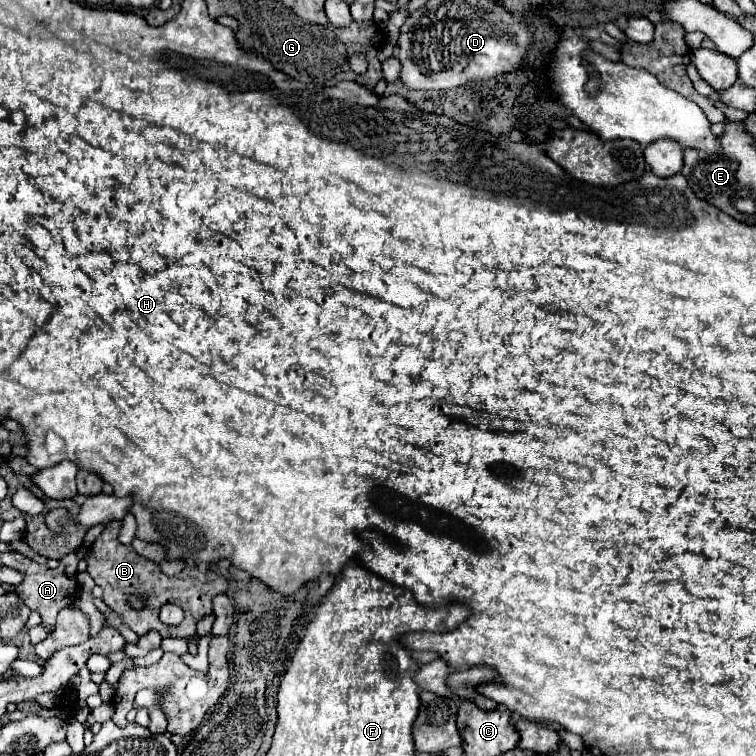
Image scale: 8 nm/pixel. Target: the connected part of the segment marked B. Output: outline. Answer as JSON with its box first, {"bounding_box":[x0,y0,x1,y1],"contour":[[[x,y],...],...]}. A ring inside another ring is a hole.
{"bounding_box":[86,521,228,637],"contour":[[[122,521],[118,523],[110,523],[110,527],[106,527],[102,531],[102,535],[96,539],[96,547],[92,545],[90,553],[86,555],[86,563],[88,563],[88,573],[92,575],[92,579],[96,581],[96,585],[100,585],[104,589],[104,603],[116,611],[124,623],[138,635],[144,635],[144,627],[146,633],[156,629],[162,637],[188,637],[196,633],[196,623],[212,613],[212,599],[220,593],[228,591],[228,579],[214,573],[214,571],[200,571],[196,567],[184,567],[178,575],[168,577],[166,573],[162,573],[160,565],[138,555],[134,551],[132,545],[122,545],[118,541],[118,533],[120,533]],[[130,595],[138,595],[144,597],[144,607],[142,609],[134,609],[128,603]],[[166,603],[174,603],[178,607],[184,609],[184,621],[178,627],[170,627],[164,625],[158,619],[160,607]]]}

